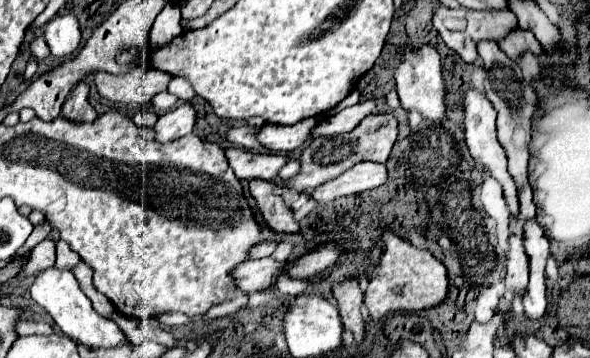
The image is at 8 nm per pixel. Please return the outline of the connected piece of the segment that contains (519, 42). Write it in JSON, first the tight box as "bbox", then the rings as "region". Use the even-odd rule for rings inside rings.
{"bbox":[499,29,543,61],"region":[[[517,29],[513,31],[511,35],[507,35],[505,39],[499,41],[499,47],[513,59],[517,61],[523,53],[533,53],[535,57],[539,57],[543,53],[543,47],[539,45],[539,41],[533,37],[533,33],[529,31],[523,31],[523,29]]]}

